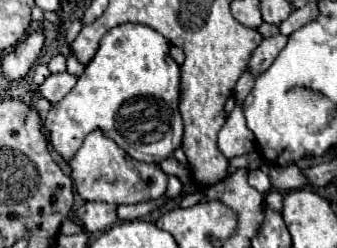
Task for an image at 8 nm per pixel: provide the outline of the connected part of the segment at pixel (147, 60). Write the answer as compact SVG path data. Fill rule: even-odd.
M123 23L105 33L95 57L79 75L77 87L49 109L45 127L53 149L65 161L79 151L91 131L99 129L133 159L159 163L181 145L183 119L179 99L181 67L169 55L169 41L147 25ZM161 141L165 145L161 153L139 151L143 145L157 145Z

